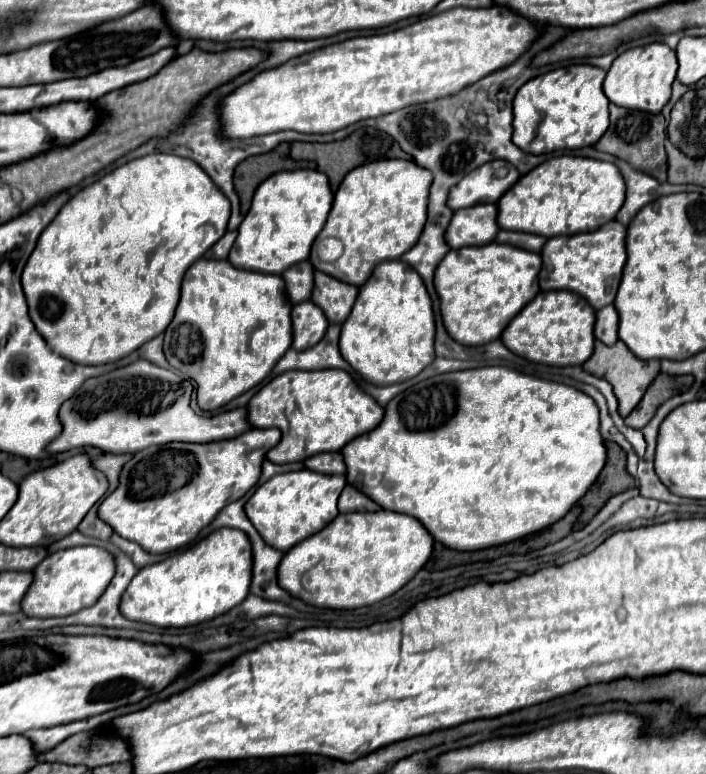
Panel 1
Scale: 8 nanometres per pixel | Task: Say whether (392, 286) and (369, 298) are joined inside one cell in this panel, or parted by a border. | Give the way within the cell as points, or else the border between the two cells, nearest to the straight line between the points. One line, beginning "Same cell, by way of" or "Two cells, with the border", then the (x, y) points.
Same cell, by way of (379, 294)

